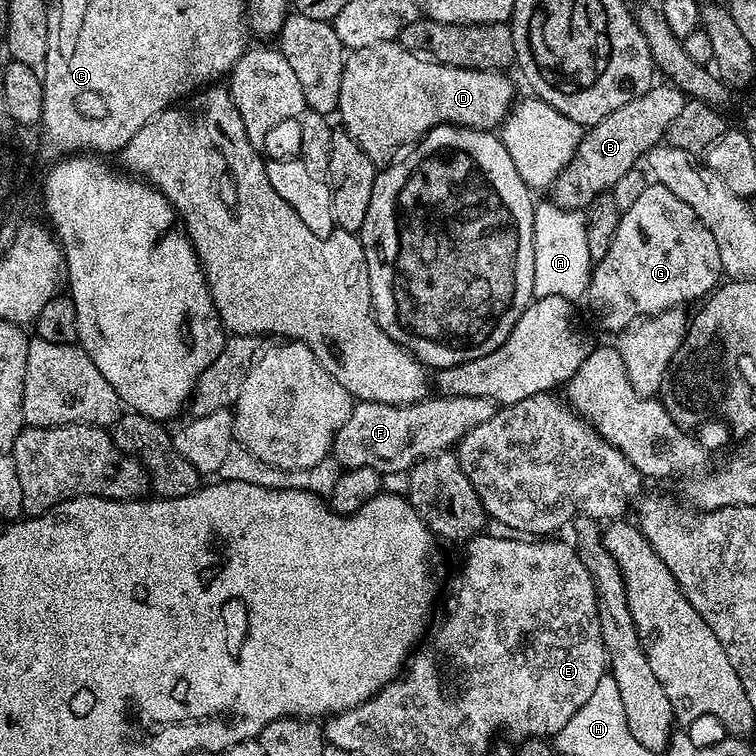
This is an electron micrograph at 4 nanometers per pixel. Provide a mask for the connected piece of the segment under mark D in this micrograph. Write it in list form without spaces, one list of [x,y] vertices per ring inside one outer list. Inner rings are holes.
[[[396,40],[382,41],[377,45],[347,53],[336,112],[344,123],[341,124],[343,131],[348,132],[350,138],[358,142],[358,146],[362,146],[373,164],[384,166],[397,153],[415,145],[416,141],[439,124],[456,124],[459,128],[499,129],[514,103],[512,84],[504,76],[507,75],[500,70],[483,72],[473,68],[455,68],[449,64],[439,64],[437,60],[430,60],[419,52],[406,50]]]

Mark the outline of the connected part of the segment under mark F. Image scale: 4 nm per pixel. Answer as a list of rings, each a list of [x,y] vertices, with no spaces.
[[[486,397],[425,398],[417,404],[379,404],[359,401],[350,418],[338,430],[331,455],[341,469],[372,468],[375,472],[408,472],[420,460],[447,452],[474,426],[490,422],[498,410],[495,400]]]

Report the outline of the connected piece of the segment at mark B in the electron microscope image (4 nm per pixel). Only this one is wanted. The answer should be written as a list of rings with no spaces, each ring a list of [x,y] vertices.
[[[660,82],[648,88],[646,94],[634,98],[634,102],[618,106],[614,114],[606,114],[602,122],[591,125],[581,138],[580,145],[574,150],[569,164],[553,181],[550,187],[551,203],[560,208],[584,210],[599,195],[611,193],[614,189],[612,187],[635,164],[641,163],[645,153],[657,147],[667,137],[670,122],[678,118],[684,103],[686,97],[679,88],[674,88],[667,82]]]

